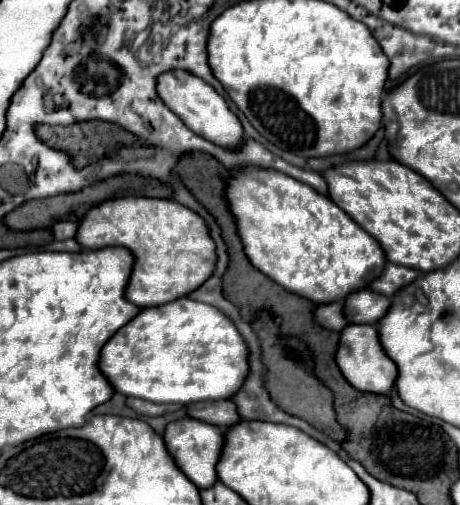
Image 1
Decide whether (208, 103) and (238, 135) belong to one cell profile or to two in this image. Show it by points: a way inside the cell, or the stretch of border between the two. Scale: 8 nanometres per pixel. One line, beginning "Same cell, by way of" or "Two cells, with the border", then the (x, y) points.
Same cell, by way of (221, 112)

